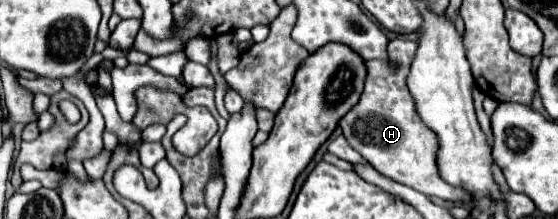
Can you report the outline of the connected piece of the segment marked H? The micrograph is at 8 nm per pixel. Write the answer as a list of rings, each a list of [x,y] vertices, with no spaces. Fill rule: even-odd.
[[[395,38],[389,42],[387,60],[369,60],[367,62],[367,82],[361,94],[361,100],[339,120],[343,136],[347,142],[381,174],[387,178],[411,186],[417,192],[427,196],[437,196],[441,200],[469,200],[471,196],[447,184],[437,170],[437,138],[435,132],[427,130],[421,118],[415,112],[415,102],[407,90],[407,74],[411,60],[415,56],[417,42]],[[391,60],[395,66],[391,66]]]

